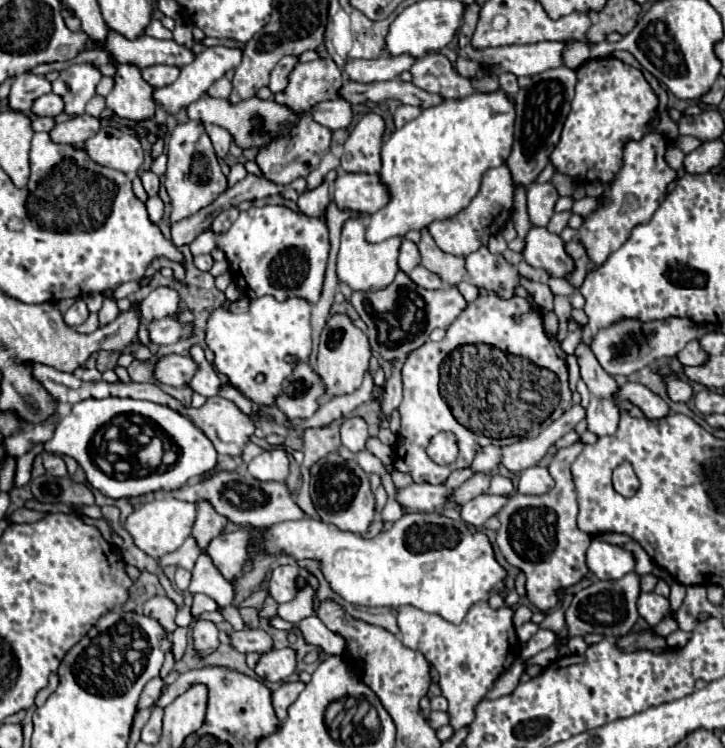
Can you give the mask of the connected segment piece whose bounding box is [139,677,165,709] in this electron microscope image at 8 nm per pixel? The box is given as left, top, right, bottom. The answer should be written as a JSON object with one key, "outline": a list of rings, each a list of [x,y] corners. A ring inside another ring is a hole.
{"outline":[[[155,677],[155,679],[151,679],[147,685],[145,685],[145,689],[143,689],[143,693],[141,693],[141,699],[139,699],[139,709],[145,709],[145,707],[151,707],[155,701],[157,701],[157,697],[161,695],[161,689],[163,689],[163,679],[161,677]]]}

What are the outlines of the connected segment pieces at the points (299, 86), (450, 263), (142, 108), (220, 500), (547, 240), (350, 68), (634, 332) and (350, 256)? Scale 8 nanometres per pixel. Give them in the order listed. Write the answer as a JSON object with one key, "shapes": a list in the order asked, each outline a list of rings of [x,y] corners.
{"shapes":[[[[331,57],[315,59],[307,63],[299,63],[297,69],[289,75],[289,89],[285,93],[273,95],[277,103],[289,105],[297,109],[297,113],[305,113],[309,105],[319,101],[335,99],[333,89],[341,87],[341,69],[335,65]]],[[[427,227],[421,229],[421,241],[419,241],[419,251],[421,251],[421,265],[427,267],[429,271],[437,273],[445,283],[455,285],[461,279],[465,279],[465,259],[457,255],[449,255],[441,251],[433,237],[429,235]]],[[[119,65],[119,71],[115,73],[115,87],[105,97],[107,107],[129,121],[153,119],[157,107],[153,91],[155,89],[143,81],[139,69],[133,69],[133,65]]],[[[217,471],[217,475],[209,479],[201,479],[197,485],[185,485],[173,491],[173,497],[183,501],[197,503],[199,499],[211,501],[215,511],[237,525],[253,525],[253,527],[269,527],[291,519],[303,519],[303,509],[293,501],[293,495],[285,483],[279,481],[257,481],[247,473],[227,473]]],[[[531,227],[525,237],[523,259],[539,269],[549,271],[553,277],[565,277],[573,269],[573,261],[565,253],[565,243],[559,235],[549,233],[545,227]]],[[[383,53],[379,59],[371,59],[371,61],[347,59],[345,73],[353,81],[361,81],[361,83],[389,81],[389,79],[399,77],[403,71],[409,71],[413,63],[415,63],[415,57],[411,59],[409,53],[403,53],[403,55],[397,55],[397,57]]],[[[671,317],[669,321],[619,321],[617,325],[607,327],[605,331],[599,331],[591,343],[591,351],[595,353],[599,365],[609,375],[631,375],[639,371],[645,365],[651,365],[659,357],[677,355],[691,339],[699,339],[707,333],[707,327],[695,325],[689,319],[677,319]]],[[[347,219],[343,223],[341,233],[341,249],[337,257],[337,275],[339,281],[347,283],[355,291],[369,291],[369,289],[383,289],[389,285],[399,271],[397,267],[397,253],[401,245],[401,237],[391,237],[381,243],[369,243],[365,239],[365,223],[361,219]]]]}

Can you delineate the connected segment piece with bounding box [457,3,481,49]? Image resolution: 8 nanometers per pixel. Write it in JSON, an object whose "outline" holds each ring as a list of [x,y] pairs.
{"outline":[[[471,3],[471,5],[467,5],[467,9],[465,9],[465,17],[463,17],[461,29],[459,29],[459,33],[457,33],[457,37],[459,37],[459,47],[461,47],[461,49],[471,43],[471,37],[473,37],[473,33],[475,33],[477,21],[479,21],[479,11],[481,11],[481,7],[479,7],[477,3]]]}

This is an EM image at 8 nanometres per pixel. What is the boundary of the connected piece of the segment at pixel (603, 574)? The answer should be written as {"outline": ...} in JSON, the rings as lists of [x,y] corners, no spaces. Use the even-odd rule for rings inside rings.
{"outline":[[[593,539],[587,549],[587,565],[589,571],[601,581],[621,579],[635,569],[635,555],[623,547]]]}

